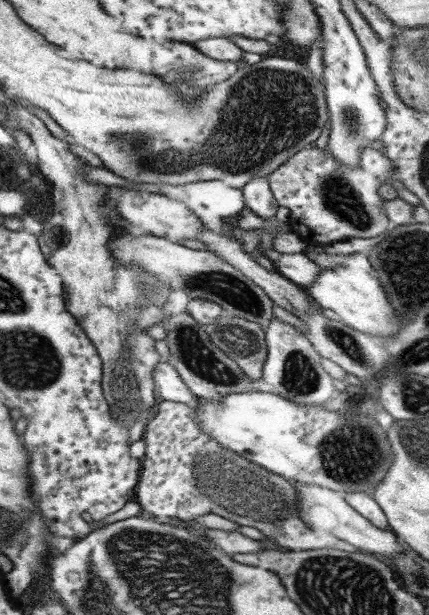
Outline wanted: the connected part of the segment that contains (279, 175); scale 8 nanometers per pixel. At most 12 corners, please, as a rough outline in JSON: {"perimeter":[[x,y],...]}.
{"perimeter":[[299,149],[266,175],[308,246],[387,230],[378,178]]}

